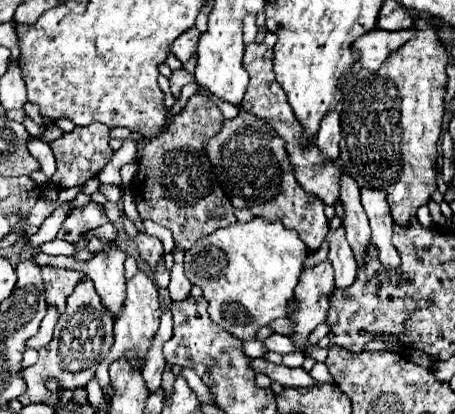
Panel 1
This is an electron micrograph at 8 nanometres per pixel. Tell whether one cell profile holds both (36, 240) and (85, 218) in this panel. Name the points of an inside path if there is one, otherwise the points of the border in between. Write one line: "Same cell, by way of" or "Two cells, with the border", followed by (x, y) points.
Two cells, with the border (57, 238), (58, 231), (60, 230), (62, 223), (66, 220), (68, 213), (70, 213), (70, 211), (72, 211), (72, 209), (74, 208)

